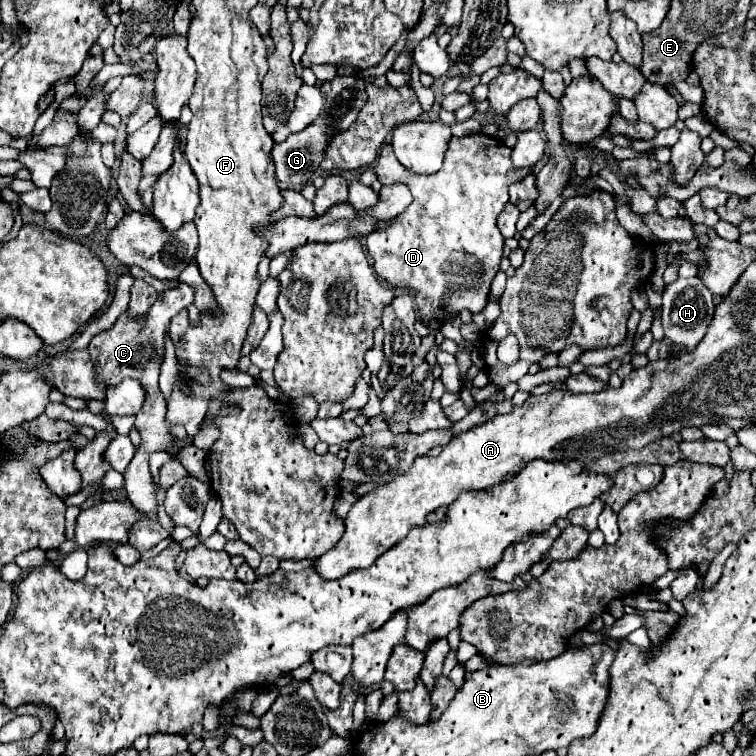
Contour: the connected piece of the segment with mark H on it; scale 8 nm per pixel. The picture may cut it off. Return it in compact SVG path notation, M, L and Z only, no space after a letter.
M698 277L690 279L676 279L674 283L666 285L662 295L662 325L668 339L684 349L696 349L700 339L708 331L708 323L712 323L714 309L712 309L712 293L704 287Z

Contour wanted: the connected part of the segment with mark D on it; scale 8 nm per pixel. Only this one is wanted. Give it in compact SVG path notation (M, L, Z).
M482 133L452 137L442 169L432 175L416 175L400 165L390 143L382 147L378 163L374 167L378 181L382 185L394 183L408 185L414 201L388 227L372 231L366 237L366 251L372 257L372 269L380 279L390 283L392 287L408 289L414 293L416 309L424 323L430 323L432 319L454 317L462 309L478 313L486 307L490 281L498 273L504 247L504 237L496 227L496 219L504 209L504 205L508 203L508 187L530 173L530 169L514 171L510 153L512 149L508 149L504 143Z

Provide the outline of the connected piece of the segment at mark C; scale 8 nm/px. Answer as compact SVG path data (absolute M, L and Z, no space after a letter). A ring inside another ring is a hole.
M180 283L176 289L168 289L162 293L162 299L158 299L150 307L148 321L144 325L128 319L128 315L120 315L108 331L98 333L88 345L88 353L96 363L96 379L100 379L100 383L104 383L106 387L112 387L126 377L138 379L144 373L148 359L156 359L156 357L164 359L164 331L170 327L170 319L180 309L192 303L194 303L194 289Z

